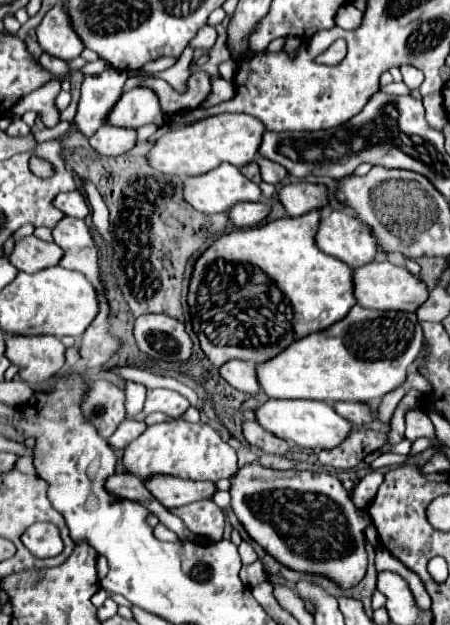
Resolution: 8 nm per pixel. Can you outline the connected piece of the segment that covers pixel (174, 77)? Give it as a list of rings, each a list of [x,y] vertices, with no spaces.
[[[188,46],[172,68],[168,68],[168,70],[164,70],[164,72],[160,72],[160,74],[144,74],[144,76],[162,78],[162,80],[170,82],[178,92],[184,92],[184,90],[186,90],[186,80],[188,80],[188,76],[190,76],[188,66],[190,66],[190,62],[192,62],[192,54],[194,54],[194,48]]]

